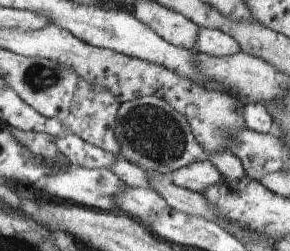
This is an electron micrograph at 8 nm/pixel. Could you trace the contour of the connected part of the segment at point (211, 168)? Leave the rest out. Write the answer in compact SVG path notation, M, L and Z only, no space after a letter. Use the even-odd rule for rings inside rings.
M210 160L187 164L184 168L171 172L169 177L176 186L202 194L206 188L218 184L223 179L220 170Z

